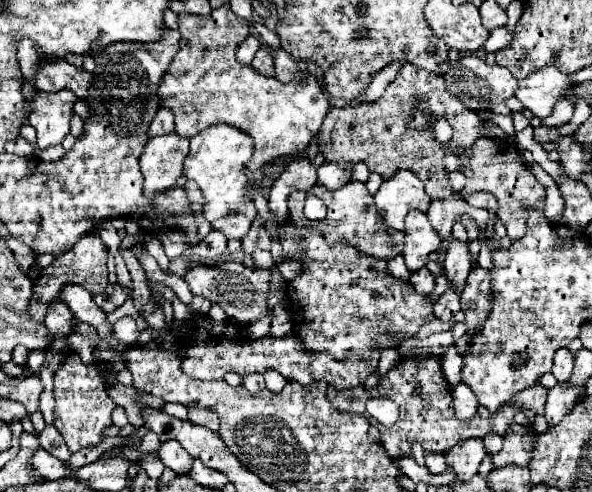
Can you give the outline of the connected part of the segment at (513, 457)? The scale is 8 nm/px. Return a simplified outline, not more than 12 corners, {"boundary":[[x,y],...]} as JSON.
{"boundary":[[514,423],[504,447],[492,457],[494,467],[528,465],[534,433]]}

